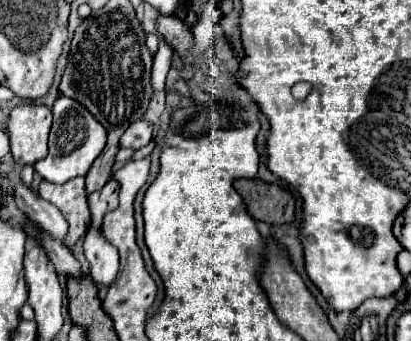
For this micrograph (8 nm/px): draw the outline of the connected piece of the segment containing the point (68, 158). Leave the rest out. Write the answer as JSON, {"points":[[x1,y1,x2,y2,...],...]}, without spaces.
{"points":[[61,95,53,105,53,127,49,133,49,155,41,161,37,161,35,171,53,183,65,183,67,179,73,179,77,175,87,175,93,161,99,157,107,143,107,131,105,127,89,115,89,111,77,103,75,99,67,99]]}

